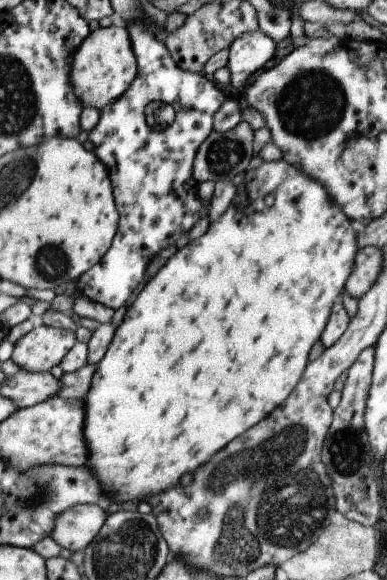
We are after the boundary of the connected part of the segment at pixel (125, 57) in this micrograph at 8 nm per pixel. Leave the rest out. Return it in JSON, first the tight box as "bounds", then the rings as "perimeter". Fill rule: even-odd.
{"bounds":[70,25,136,111],"perimeter":[[[112,25],[107,28],[99,27],[89,32],[88,37],[78,46],[78,50],[72,54],[70,85],[81,107],[90,106],[100,111],[116,98],[120,98],[136,77],[136,70],[136,58],[125,28]]]}

